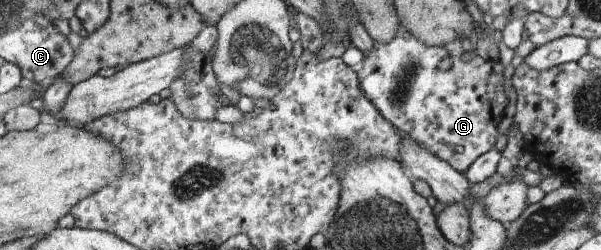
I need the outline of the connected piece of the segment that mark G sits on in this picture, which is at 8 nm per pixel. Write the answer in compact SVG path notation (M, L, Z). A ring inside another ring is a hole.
M400 28L390 42L374 42L357 73L365 95L381 110L388 122L400 133L413 138L462 173L466 174L470 166L490 152L498 142L498 124L502 122L509 102L504 93L504 68L498 60L480 56L469 38L454 40L446 46L428 47L417 40L416 36ZM445 58L450 58L452 66L442 71L438 64Z

